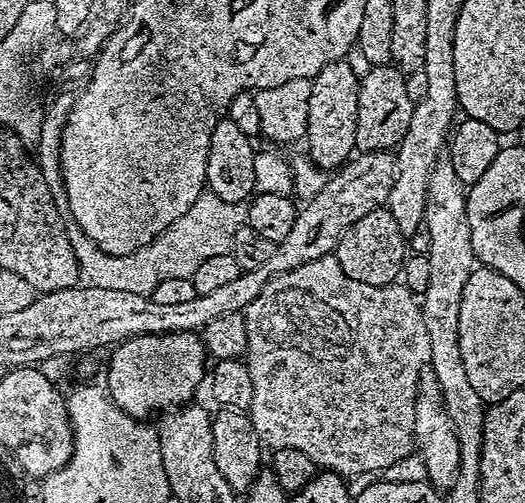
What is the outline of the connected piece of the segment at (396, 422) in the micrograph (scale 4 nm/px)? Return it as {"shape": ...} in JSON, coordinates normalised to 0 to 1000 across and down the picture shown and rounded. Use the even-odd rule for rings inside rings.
{"shape":[[[629,505],[600,513],[600,521],[562,529],[562,537],[518,549],[501,569],[501,577],[493,577],[493,592],[486,592],[486,600],[467,612],[465,624],[470,648],[470,722],[482,777],[470,817],[486,847],[486,863],[493,863],[507,893],[577,895],[577,903],[585,903],[585,911],[592,911],[606,932],[640,938],[659,950],[709,948],[722,934],[737,934],[737,926],[752,926],[752,918],[789,905],[790,807],[798,765],[804,761],[802,738],[808,732],[811,736],[821,712],[821,670],[813,666],[796,590],[770,563],[750,561],[724,573],[699,569],[699,561],[676,561],[676,553],[661,553],[661,545],[653,545],[653,529],[646,529],[640,507]]]}

